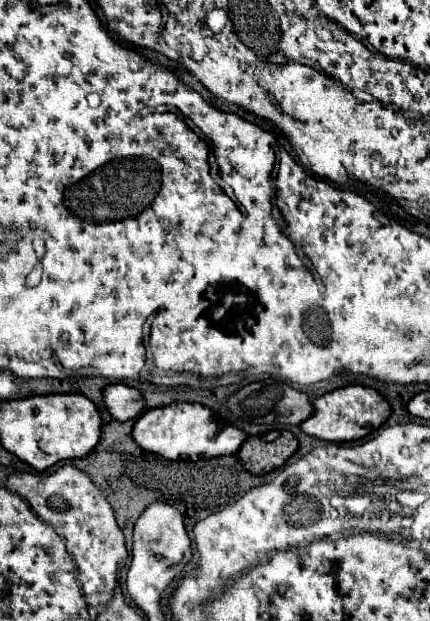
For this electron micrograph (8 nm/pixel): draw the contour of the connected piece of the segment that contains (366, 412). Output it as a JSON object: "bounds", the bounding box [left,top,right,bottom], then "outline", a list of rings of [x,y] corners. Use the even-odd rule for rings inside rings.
{"bounds":[301,385,391,441],"outline":[[[349,385],[325,393],[323,397],[313,401],[313,407],[315,413],[301,425],[301,429],[307,435],[323,441],[357,441],[379,429],[391,415],[391,405],[387,403],[387,399],[379,391],[363,385]]]}

